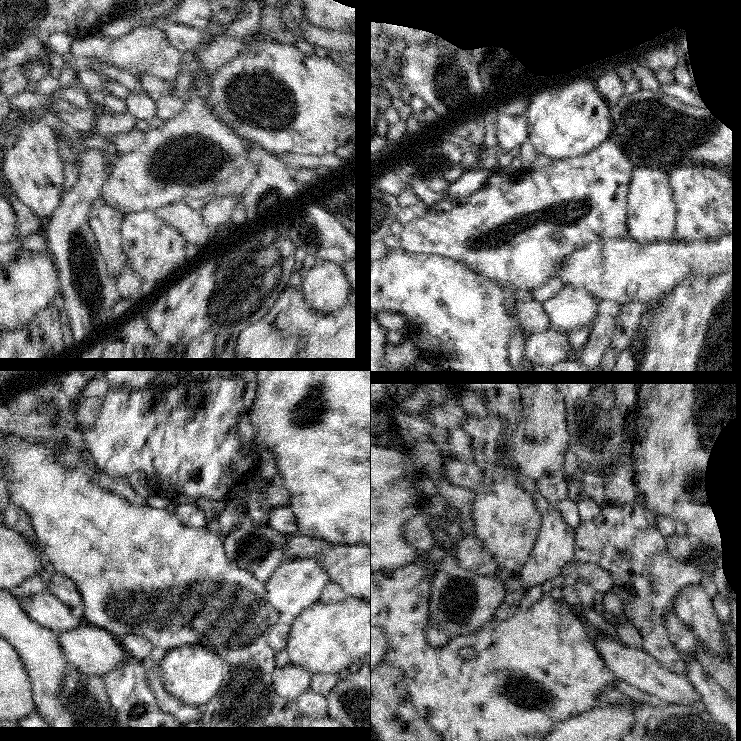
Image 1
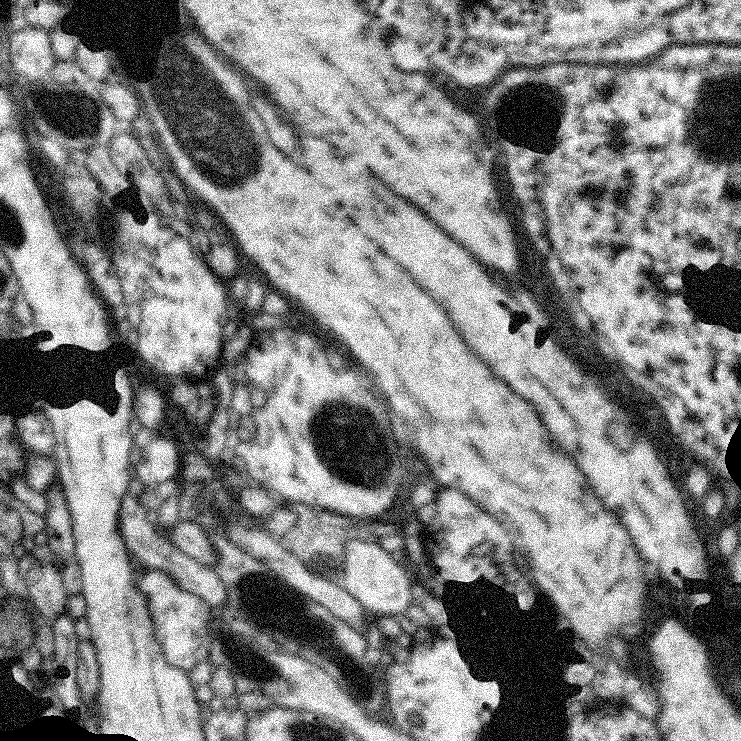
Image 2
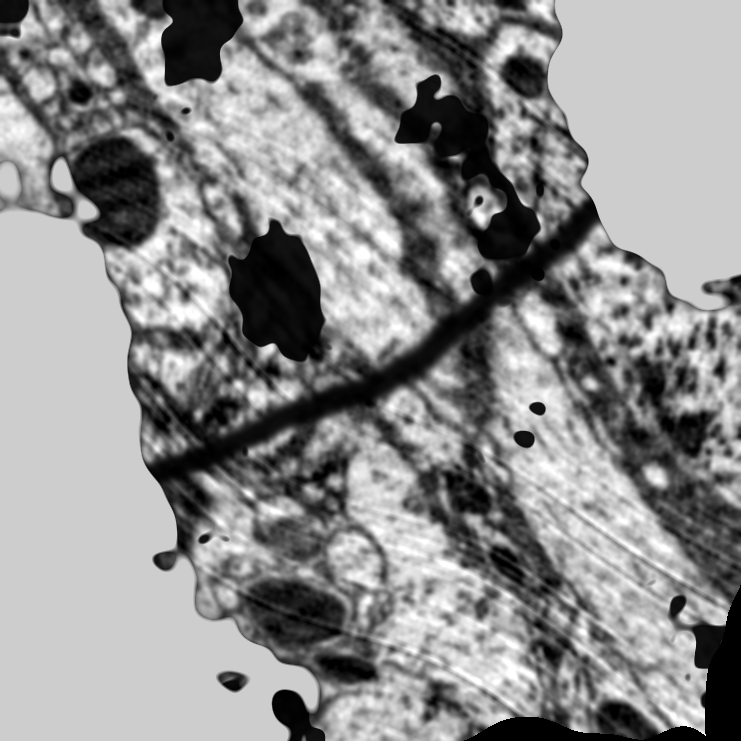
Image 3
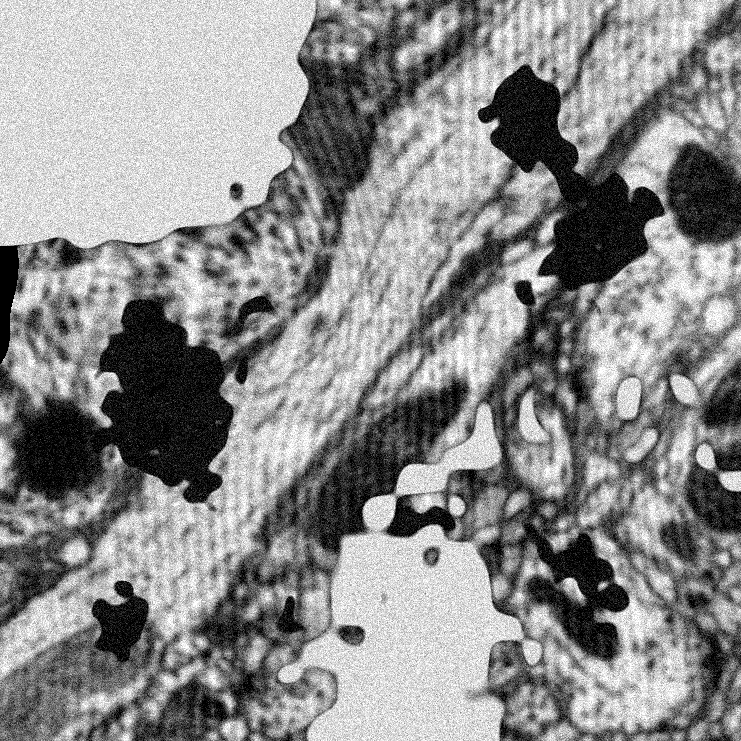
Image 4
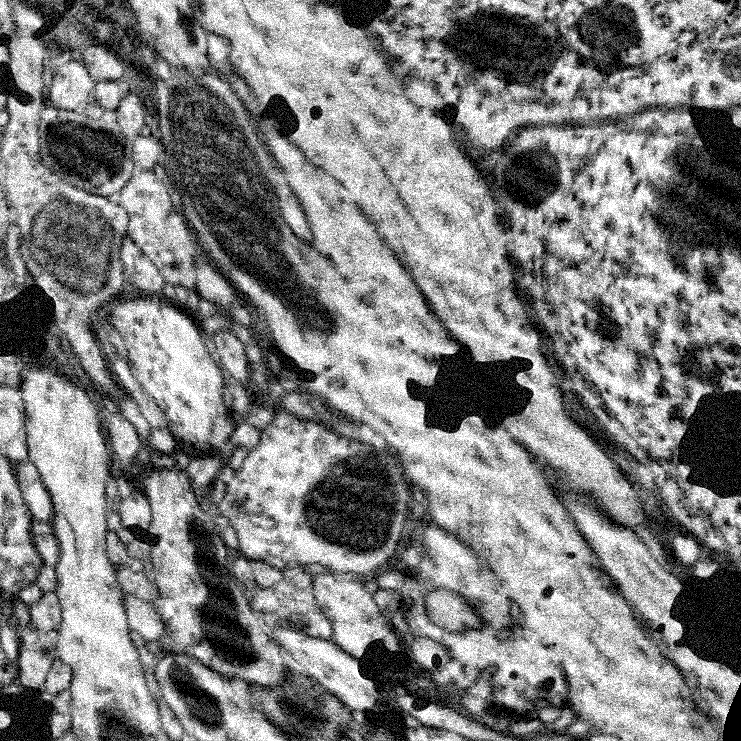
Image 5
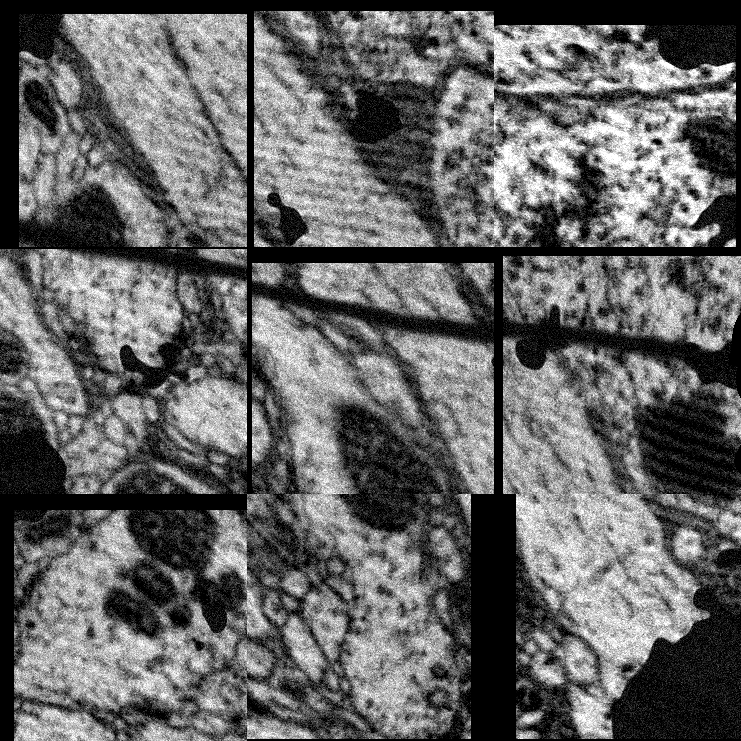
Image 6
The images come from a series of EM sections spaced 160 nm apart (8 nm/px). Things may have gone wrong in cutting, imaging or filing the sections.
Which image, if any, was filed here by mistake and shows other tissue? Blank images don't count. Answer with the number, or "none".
1

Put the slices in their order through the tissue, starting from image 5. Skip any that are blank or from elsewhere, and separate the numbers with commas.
5, 2, 3, 6, 4

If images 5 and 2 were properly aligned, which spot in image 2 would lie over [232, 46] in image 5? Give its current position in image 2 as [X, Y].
[234, 26]

